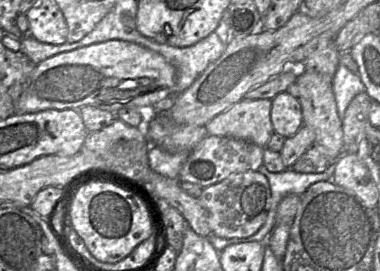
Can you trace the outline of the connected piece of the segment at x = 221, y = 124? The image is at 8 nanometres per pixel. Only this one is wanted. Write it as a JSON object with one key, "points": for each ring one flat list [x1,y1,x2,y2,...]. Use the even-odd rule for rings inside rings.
{"points":[[243,99,215,116,205,126,208,135,242,139,266,148,273,134,272,100]]}

